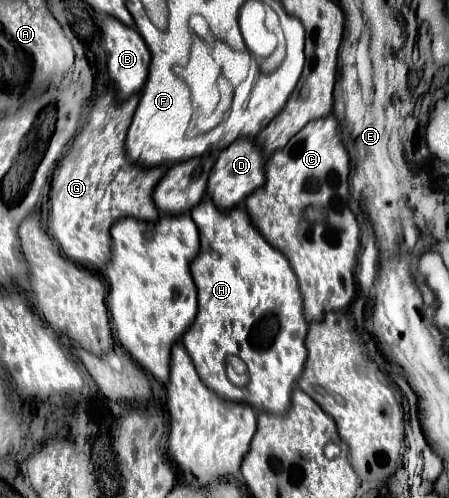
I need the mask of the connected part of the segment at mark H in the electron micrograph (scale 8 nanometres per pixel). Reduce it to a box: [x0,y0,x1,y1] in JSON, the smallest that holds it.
[183,198,307,414]

